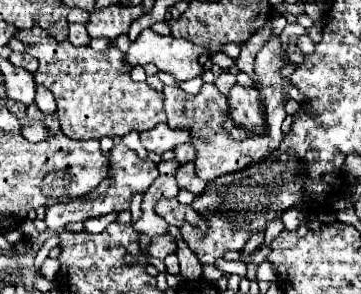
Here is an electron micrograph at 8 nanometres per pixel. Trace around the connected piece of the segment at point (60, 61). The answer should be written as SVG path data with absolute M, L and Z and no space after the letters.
M34 25L28 31L18 29L16 37L24 43L24 51L40 61L34 73L36 85L50 89L58 103L58 121L62 133L70 139L102 139L122 137L128 131L146 131L158 123L166 123L162 109L162 93L154 91L148 83L136 83L130 77L130 65L118 47L108 45L106 51L96 53L88 45L74 47L70 41L54 41L46 37L44 29Z

